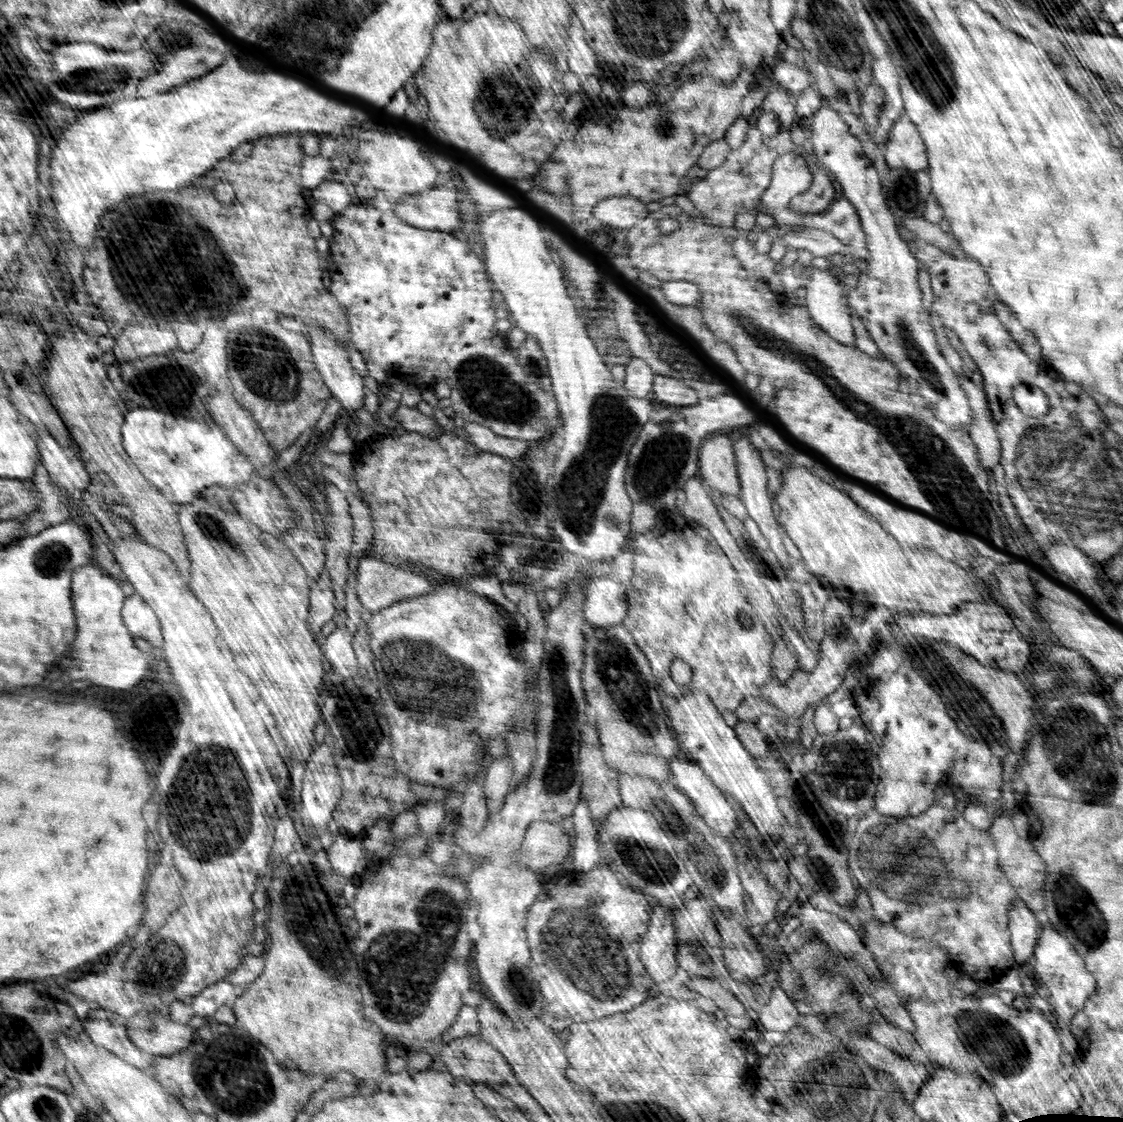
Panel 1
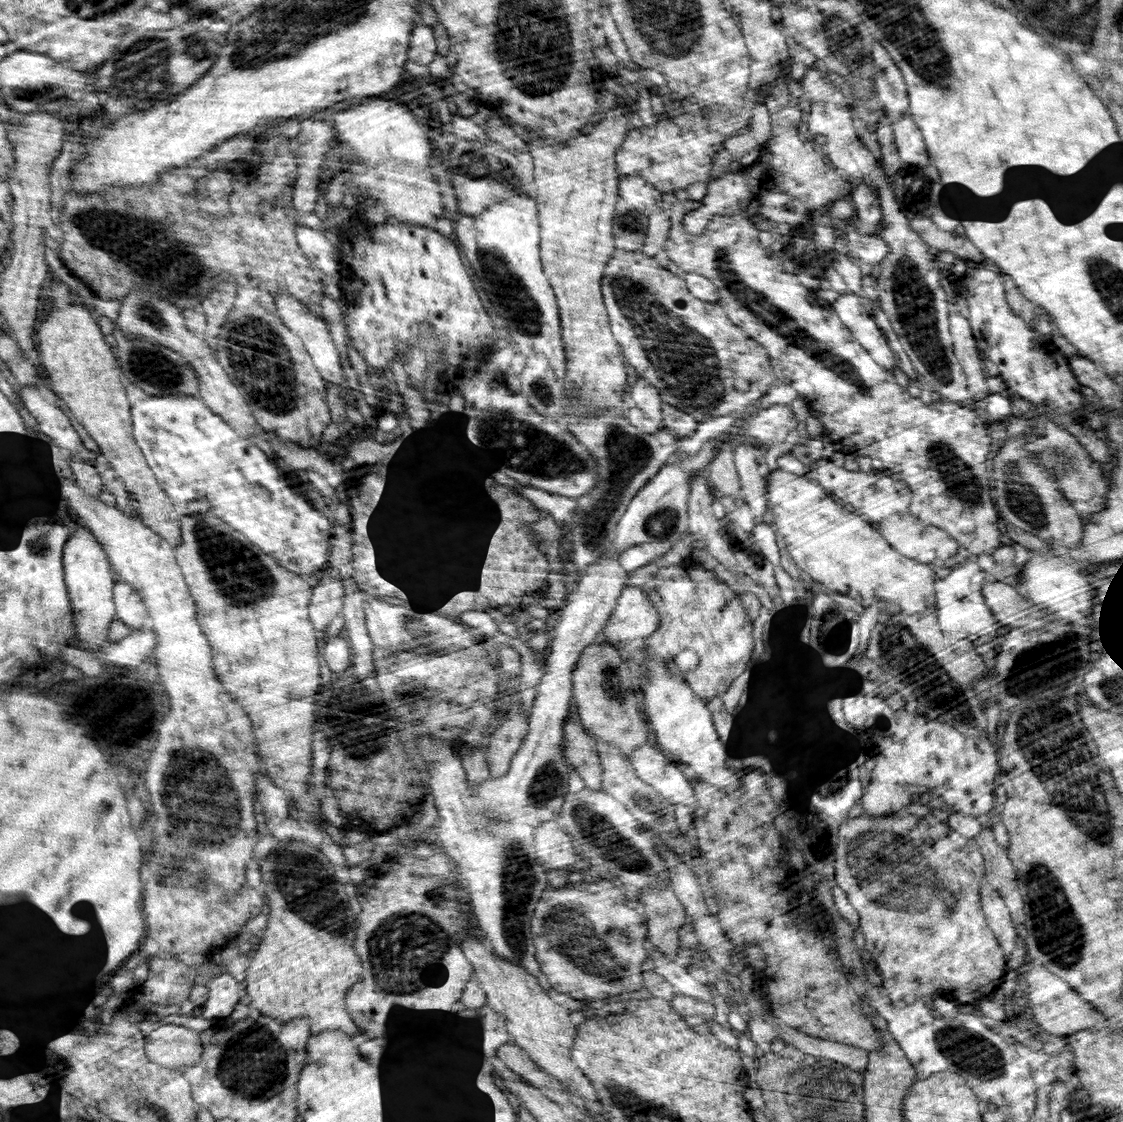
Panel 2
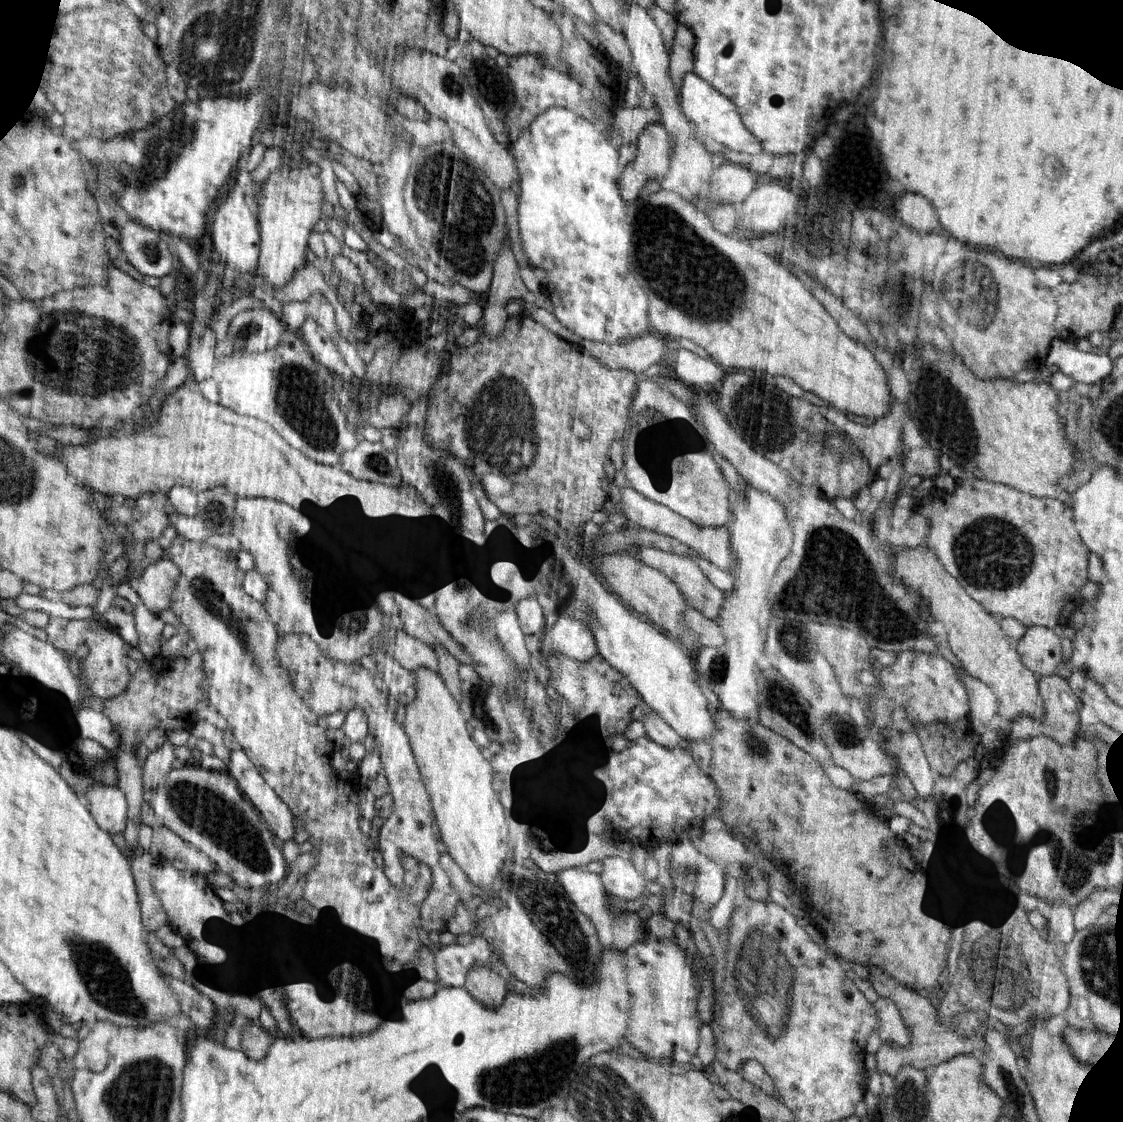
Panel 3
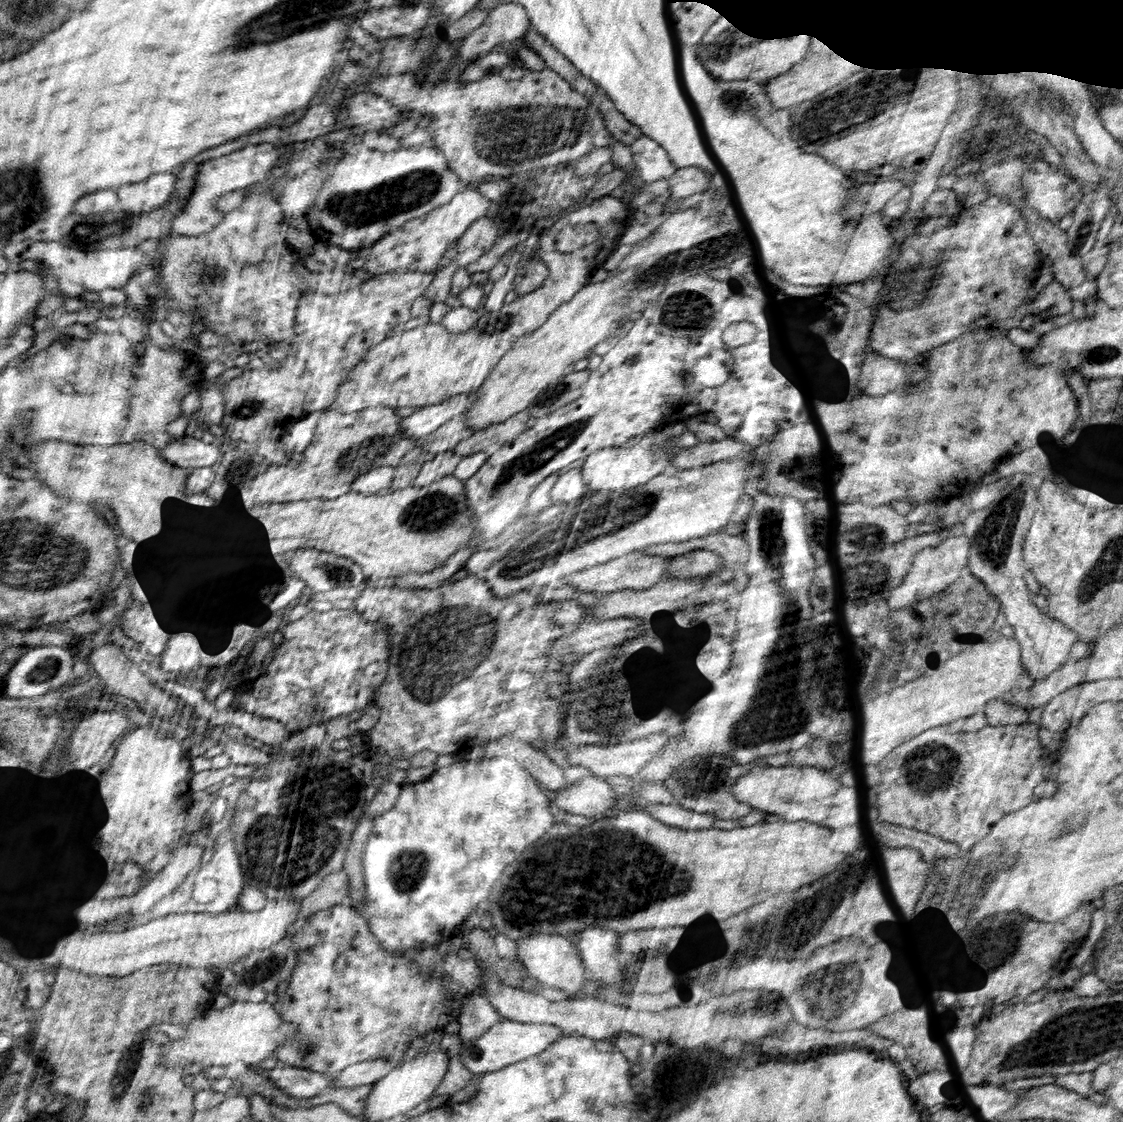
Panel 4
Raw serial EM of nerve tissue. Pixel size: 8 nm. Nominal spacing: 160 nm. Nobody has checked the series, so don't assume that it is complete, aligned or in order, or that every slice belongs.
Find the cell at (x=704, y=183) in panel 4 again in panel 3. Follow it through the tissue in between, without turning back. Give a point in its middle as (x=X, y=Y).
(x=483, y=983)

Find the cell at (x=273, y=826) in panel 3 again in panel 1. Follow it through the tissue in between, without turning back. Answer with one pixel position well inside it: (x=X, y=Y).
(x=826, y=301)

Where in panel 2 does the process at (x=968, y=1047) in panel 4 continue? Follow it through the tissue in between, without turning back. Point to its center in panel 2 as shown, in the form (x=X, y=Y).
(x=175, y=1047)

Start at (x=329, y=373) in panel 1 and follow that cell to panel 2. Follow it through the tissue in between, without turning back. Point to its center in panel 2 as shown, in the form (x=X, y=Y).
(x=314, y=332)

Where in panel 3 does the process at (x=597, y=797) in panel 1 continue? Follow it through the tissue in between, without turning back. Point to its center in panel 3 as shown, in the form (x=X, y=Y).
(x=702, y=595)

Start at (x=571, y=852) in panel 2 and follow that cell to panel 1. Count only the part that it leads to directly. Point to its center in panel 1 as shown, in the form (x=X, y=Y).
(x=545, y=846)

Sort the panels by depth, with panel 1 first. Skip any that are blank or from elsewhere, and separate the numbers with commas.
1, 2, 3, 4

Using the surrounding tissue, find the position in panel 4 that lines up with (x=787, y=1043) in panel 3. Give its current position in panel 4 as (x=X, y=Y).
(x=971, y=240)

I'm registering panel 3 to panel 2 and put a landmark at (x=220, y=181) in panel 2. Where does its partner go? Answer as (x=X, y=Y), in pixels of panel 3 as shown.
(x=315, y=125)

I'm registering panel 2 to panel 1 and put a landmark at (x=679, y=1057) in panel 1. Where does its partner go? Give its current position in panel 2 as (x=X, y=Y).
(x=680, y=1058)

